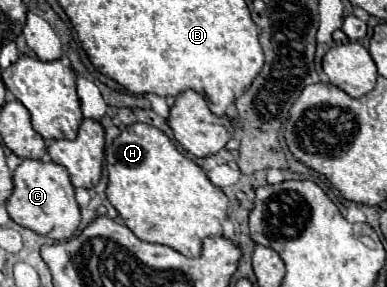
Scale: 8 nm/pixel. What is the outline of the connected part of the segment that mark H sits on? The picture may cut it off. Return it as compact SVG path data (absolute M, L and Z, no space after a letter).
M130 124L120 136L106 148L106 168L108 168L108 188L106 196L110 204L118 210L126 226L144 242L166 244L188 258L200 256L200 246L204 238L222 236L222 222L226 220L230 200L226 194L214 186L202 168L176 150L172 140L154 126L148 124Z

